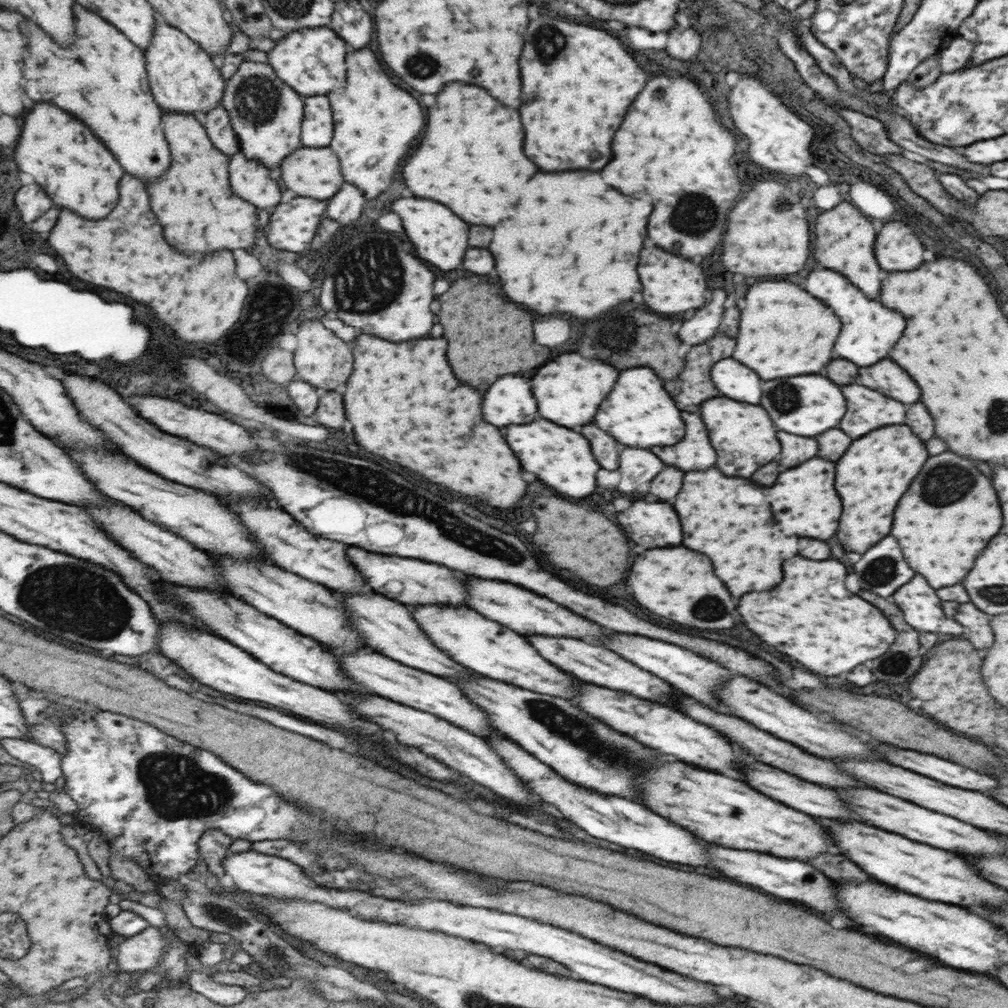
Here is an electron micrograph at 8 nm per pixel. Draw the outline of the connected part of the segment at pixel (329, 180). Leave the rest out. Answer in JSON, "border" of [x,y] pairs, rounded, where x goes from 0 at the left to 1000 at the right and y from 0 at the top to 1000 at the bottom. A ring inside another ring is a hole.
{"border":[[[299,147],[283,159],[279,173],[287,188],[311,198],[330,198],[342,183],[336,157],[328,147]]]}

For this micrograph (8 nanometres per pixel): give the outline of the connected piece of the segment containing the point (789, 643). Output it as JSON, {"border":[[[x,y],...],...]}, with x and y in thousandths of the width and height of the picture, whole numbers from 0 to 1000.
{"border":[[[787,552],[777,560],[777,579],[765,587],[735,591],[733,609],[759,639],[795,657],[801,665],[816,671],[842,667],[850,659],[874,651],[888,635],[888,625],[868,601],[840,589],[836,573],[838,562],[828,556],[809,558]]]}

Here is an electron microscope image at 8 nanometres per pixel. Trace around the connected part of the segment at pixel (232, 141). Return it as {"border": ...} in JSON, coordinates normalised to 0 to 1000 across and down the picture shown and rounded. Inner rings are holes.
{"border":[[[223,105],[213,107],[209,109],[209,113],[205,113],[205,131],[209,135],[209,141],[219,151],[229,155],[229,159],[241,151],[241,143],[229,119],[229,111],[225,111]]]}

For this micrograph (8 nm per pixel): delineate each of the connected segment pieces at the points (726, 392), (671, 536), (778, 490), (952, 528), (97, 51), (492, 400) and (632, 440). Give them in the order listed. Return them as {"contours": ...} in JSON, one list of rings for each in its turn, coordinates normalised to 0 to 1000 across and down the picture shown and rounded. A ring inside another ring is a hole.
{"contours":[[[[721,355],[709,361],[705,365],[705,377],[709,377],[709,385],[713,385],[717,393],[741,401],[753,401],[755,395],[753,375],[747,367],[739,365],[731,357]]],[[[630,496],[622,506],[612,510],[618,526],[624,522],[624,532],[638,544],[660,544],[676,540],[676,524],[672,510],[658,498]]],[[[814,454],[799,456],[797,460],[775,468],[767,482],[757,484],[757,492],[763,498],[767,514],[775,520],[775,526],[811,536],[820,536],[826,532],[834,510],[834,498],[826,484],[826,458]]],[[[943,448],[920,456],[920,464],[912,468],[912,476],[896,492],[896,500],[888,504],[888,524],[884,524],[884,532],[900,548],[900,558],[910,569],[924,575],[924,583],[953,577],[969,550],[977,544],[977,534],[991,532],[991,528],[995,528],[995,512],[983,472],[971,468],[967,456]]],[[[80,4],[74,6],[76,16],[76,44],[70,48],[61,48],[57,42],[53,44],[53,38],[47,36],[37,24],[29,24],[27,36],[31,40],[31,56],[27,56],[27,93],[37,101],[49,101],[59,103],[59,107],[70,111],[72,115],[78,115],[88,127],[94,127],[94,133],[118,155],[118,161],[122,167],[126,167],[128,173],[146,177],[146,179],[158,179],[164,175],[164,171],[170,167],[170,149],[168,141],[164,137],[162,129],[162,109],[152,97],[150,85],[148,85],[148,67],[146,67],[146,52],[140,46],[134,46],[122,32],[118,32],[114,26],[100,16],[84,10]]],[[[497,373],[479,393],[479,413],[491,423],[523,421],[531,417],[531,397],[515,373]]],[[[626,365],[616,369],[614,381],[610,381],[610,389],[598,397],[598,405],[594,405],[594,413],[590,413],[588,419],[594,423],[594,427],[626,444],[648,444],[660,440],[666,442],[678,435],[674,407],[658,387],[656,377],[644,365]]]]}

